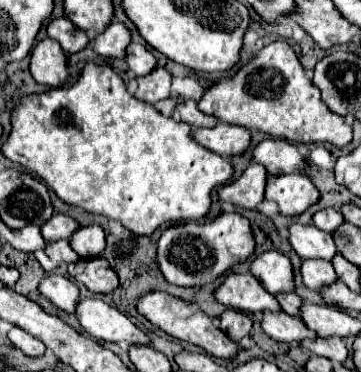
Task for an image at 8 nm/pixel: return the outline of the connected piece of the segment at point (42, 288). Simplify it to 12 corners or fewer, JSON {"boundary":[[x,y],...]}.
{"boundary":[[48,273],[38,291],[66,313],[76,311],[74,281]]}

